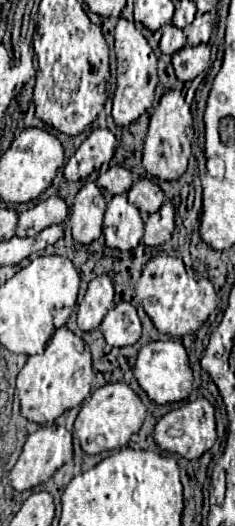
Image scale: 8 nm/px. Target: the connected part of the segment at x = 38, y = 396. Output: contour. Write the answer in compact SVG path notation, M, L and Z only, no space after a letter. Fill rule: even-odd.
M66 326L58 328L46 346L44 354L30 356L24 368L18 372L16 390L20 398L20 412L24 418L36 424L46 424L56 420L66 410L80 406L82 400L90 394L94 372L90 360L88 344L70 332Z

